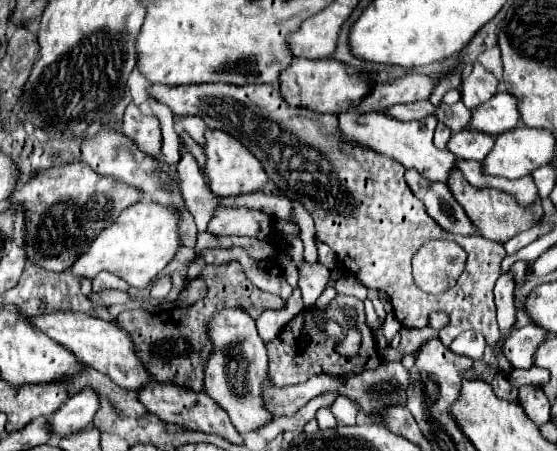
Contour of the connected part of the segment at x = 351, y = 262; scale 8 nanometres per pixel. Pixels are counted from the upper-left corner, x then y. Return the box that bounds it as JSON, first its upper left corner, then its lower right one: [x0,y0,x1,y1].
[147,84,505,346]

